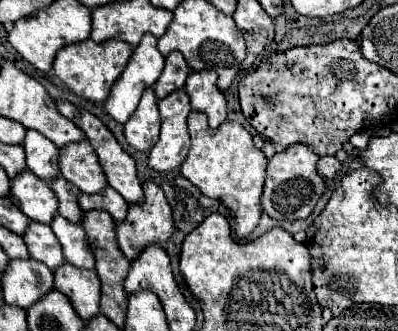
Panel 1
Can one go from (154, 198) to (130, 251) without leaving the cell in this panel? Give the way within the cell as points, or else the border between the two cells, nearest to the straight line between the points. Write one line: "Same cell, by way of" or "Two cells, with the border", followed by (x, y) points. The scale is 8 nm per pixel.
Same cell, by way of (153, 218), (138, 230), (134, 253)

